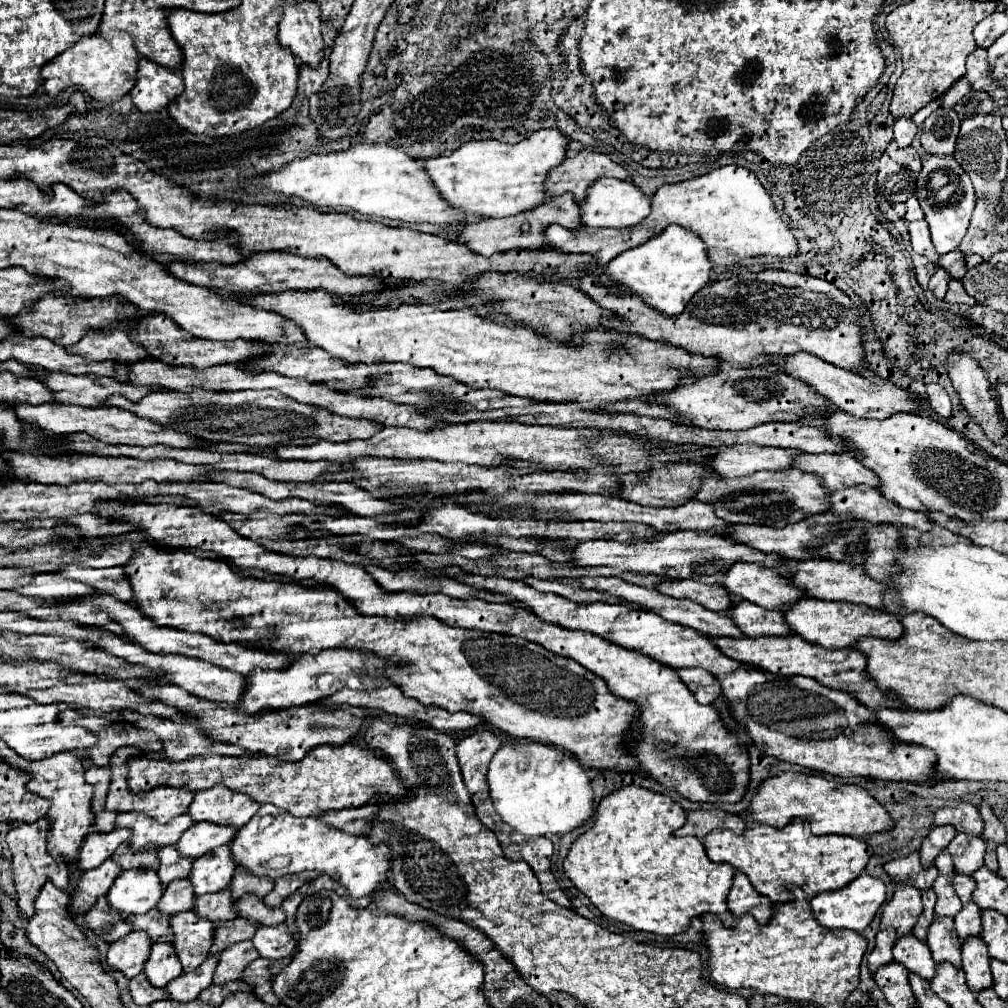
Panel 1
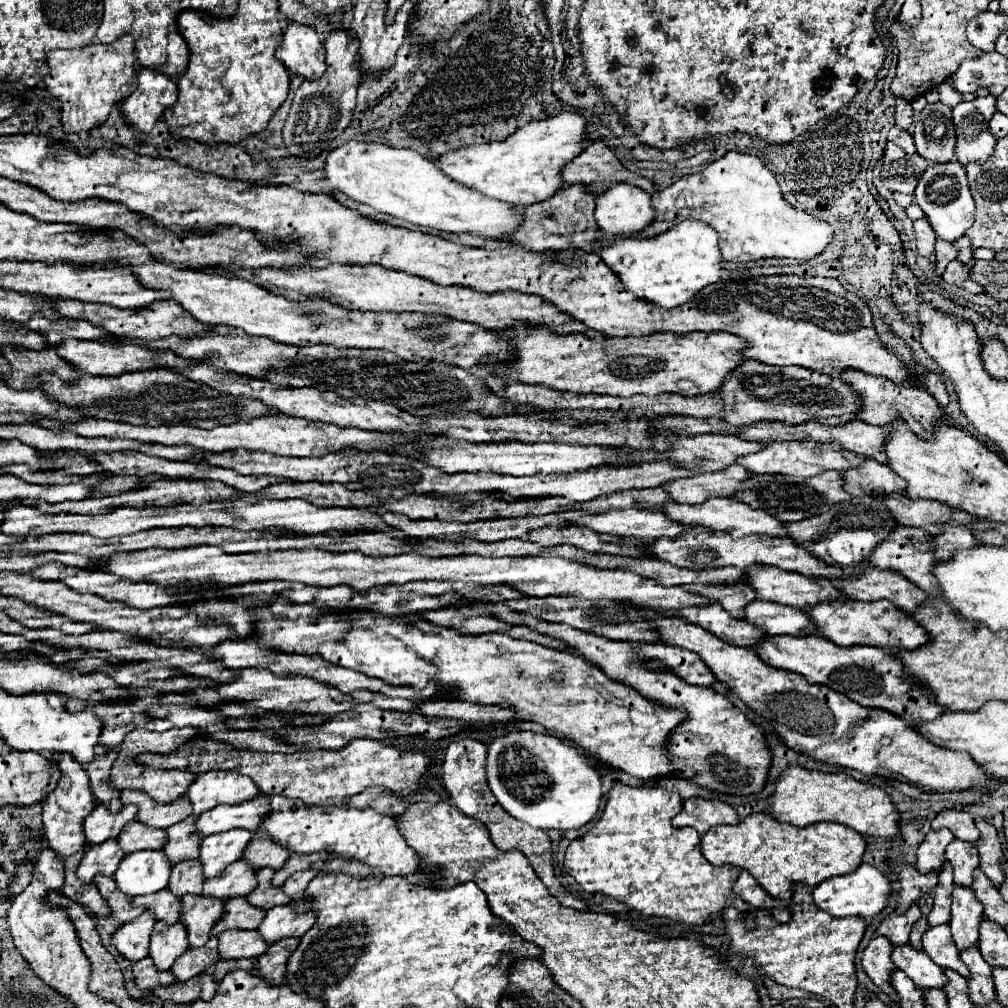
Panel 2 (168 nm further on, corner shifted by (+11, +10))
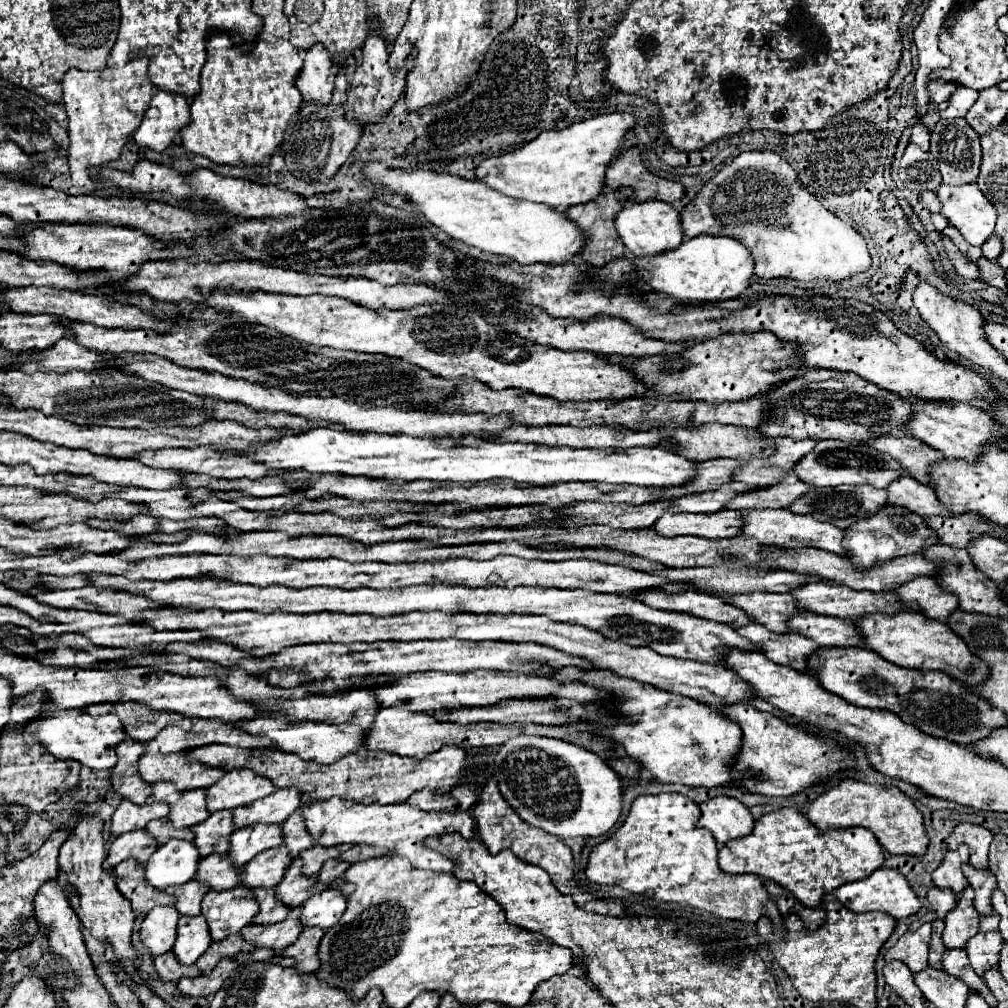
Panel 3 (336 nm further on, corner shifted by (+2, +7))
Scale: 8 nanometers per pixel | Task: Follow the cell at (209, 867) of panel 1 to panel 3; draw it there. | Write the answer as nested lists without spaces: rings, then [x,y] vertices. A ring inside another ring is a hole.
[[[252,824],[244,830],[236,830],[230,840],[228,858],[236,866],[244,866],[256,854],[280,846],[280,826],[276,824]]]

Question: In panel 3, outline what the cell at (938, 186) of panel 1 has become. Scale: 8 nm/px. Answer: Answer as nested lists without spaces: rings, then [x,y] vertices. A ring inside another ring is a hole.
[[[940,184],[936,192],[942,202],[942,214],[972,246],[982,246],[992,236],[996,224],[996,208],[988,202],[976,184]]]

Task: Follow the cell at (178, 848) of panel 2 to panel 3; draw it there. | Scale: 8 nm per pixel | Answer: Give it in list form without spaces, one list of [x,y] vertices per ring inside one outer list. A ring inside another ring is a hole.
[[[232,810],[214,812],[206,822],[200,822],[192,828],[196,834],[194,844],[202,856],[210,854],[224,854],[228,852],[228,838],[236,826],[232,826]]]

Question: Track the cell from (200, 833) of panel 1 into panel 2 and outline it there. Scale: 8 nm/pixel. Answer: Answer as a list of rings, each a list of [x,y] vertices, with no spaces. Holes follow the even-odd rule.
[[[265,795],[255,797],[247,803],[241,805],[231,805],[231,807],[213,807],[211,811],[205,811],[203,815],[199,815],[195,819],[195,829],[201,837],[207,835],[215,835],[215,833],[225,833],[231,829],[247,829],[247,831],[255,831],[259,821],[263,819],[263,815],[267,815],[269,807],[267,807],[267,799]]]

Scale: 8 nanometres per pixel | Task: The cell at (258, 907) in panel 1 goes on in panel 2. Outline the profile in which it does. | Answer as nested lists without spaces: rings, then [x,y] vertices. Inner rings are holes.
[[[259,869],[257,871],[257,887],[247,895],[247,901],[255,907],[261,907],[263,911],[275,907],[275,905],[287,905],[289,897],[283,893],[283,889],[277,889],[271,885],[271,877],[275,871],[271,869]]]

